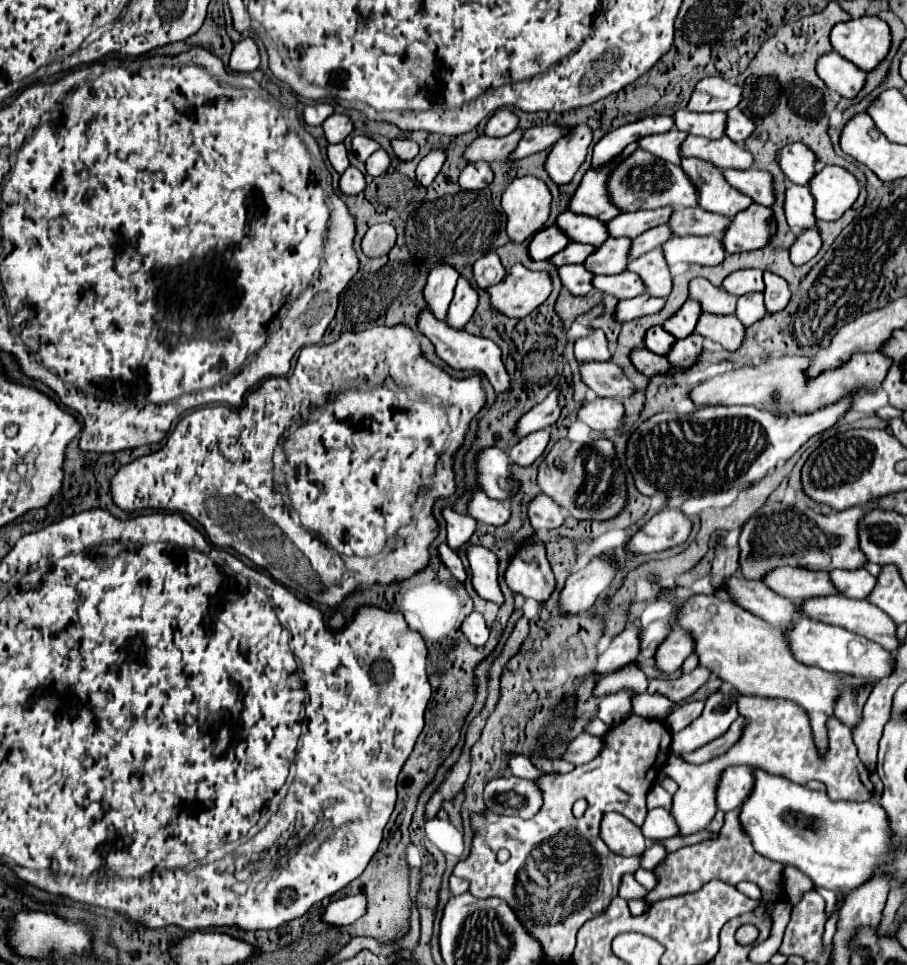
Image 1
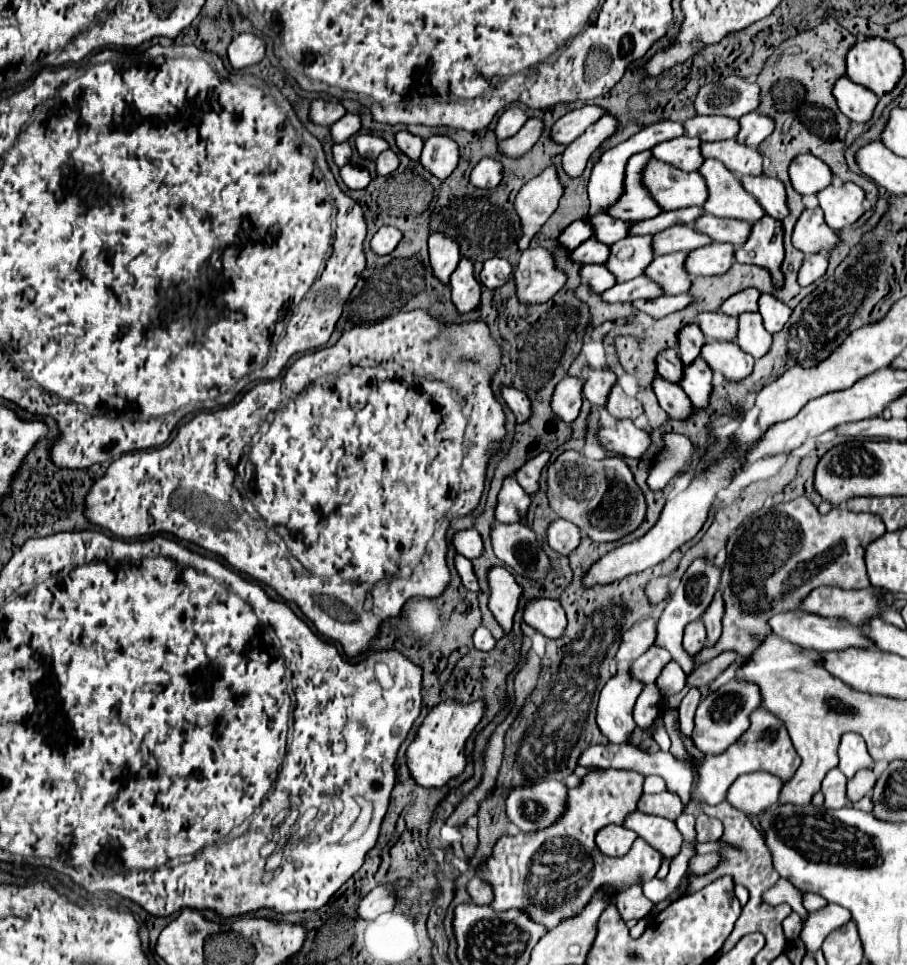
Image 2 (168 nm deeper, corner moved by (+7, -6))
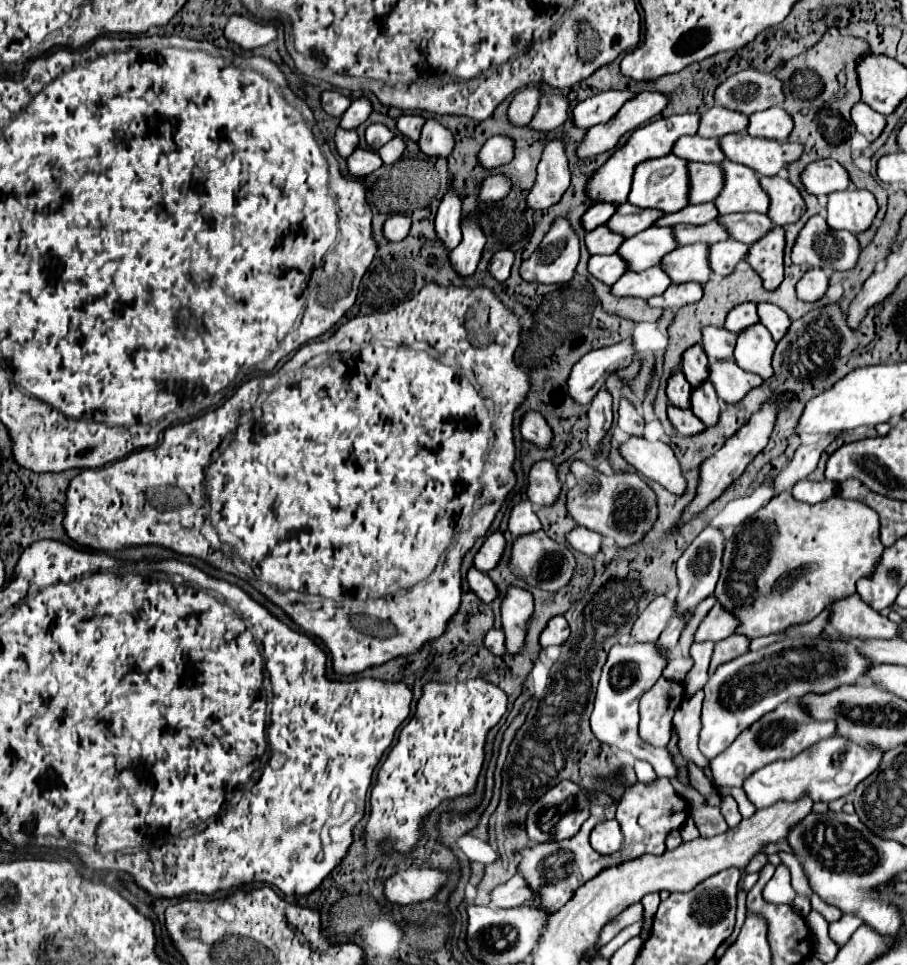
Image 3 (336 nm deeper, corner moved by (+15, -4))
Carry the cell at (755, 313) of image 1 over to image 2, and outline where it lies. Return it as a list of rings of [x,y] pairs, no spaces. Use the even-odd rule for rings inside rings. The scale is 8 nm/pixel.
[[[742,313],[738,317],[736,343],[754,359],[762,357],[772,343],[772,335],[764,329],[760,313]]]

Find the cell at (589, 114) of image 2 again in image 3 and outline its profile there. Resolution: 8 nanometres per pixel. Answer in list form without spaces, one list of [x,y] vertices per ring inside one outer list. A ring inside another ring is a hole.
[[[602,91],[574,107],[574,111],[572,111],[574,123],[584,129],[604,123],[604,121],[612,119],[616,115],[616,111],[620,111],[620,107],[628,99],[634,99],[634,97],[636,97],[636,93],[632,93],[632,91]]]

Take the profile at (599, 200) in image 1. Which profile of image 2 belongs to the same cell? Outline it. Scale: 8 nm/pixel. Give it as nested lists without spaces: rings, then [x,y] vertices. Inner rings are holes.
[[[642,151],[630,157],[626,165],[626,173],[624,173],[624,197],[620,197],[620,201],[616,201],[612,209],[606,209],[610,217],[636,223],[642,219],[656,217],[660,213],[660,207],[650,199],[640,179],[640,173],[650,157],[652,157],[650,151]]]

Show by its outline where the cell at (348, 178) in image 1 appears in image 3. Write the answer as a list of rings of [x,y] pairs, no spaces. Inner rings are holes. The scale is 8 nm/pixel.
[[[356,149],[348,157],[348,173],[356,175],[356,177],[366,177],[380,167],[382,167],[382,159],[380,159],[380,155],[376,155],[376,151]]]

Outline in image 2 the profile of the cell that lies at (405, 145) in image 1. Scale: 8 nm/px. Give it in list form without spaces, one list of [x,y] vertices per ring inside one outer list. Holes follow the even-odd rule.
[[[400,131],[400,133],[396,133],[396,145],[398,145],[398,149],[400,149],[404,155],[408,155],[412,161],[418,161],[418,159],[420,159],[420,153],[422,153],[424,141],[422,141],[420,137],[414,137],[414,135],[406,133],[406,131]]]

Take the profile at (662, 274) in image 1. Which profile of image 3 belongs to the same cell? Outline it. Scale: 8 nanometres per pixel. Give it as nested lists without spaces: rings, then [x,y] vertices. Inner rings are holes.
[[[708,243],[684,245],[668,253],[660,265],[664,267],[664,271],[670,275],[674,283],[696,281],[704,285],[712,275],[712,269],[708,263],[708,251],[710,251]]]

